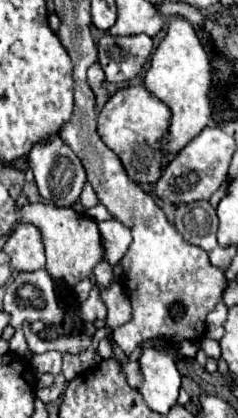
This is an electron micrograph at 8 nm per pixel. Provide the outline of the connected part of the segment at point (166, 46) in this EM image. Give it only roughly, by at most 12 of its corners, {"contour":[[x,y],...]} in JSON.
{"contour":[[173,17],[145,87],[171,109],[177,155],[211,123],[211,61]]}

